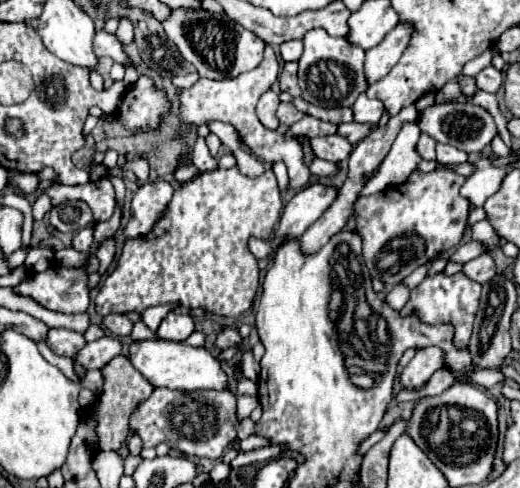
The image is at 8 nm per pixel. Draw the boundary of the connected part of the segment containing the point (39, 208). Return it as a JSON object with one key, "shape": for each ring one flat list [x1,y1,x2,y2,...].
{"shape":[[41,194,41,196,35,200,35,204,33,204,33,218,35,218,35,220,41,220,51,208,53,208,53,206,51,206,49,196]]}

